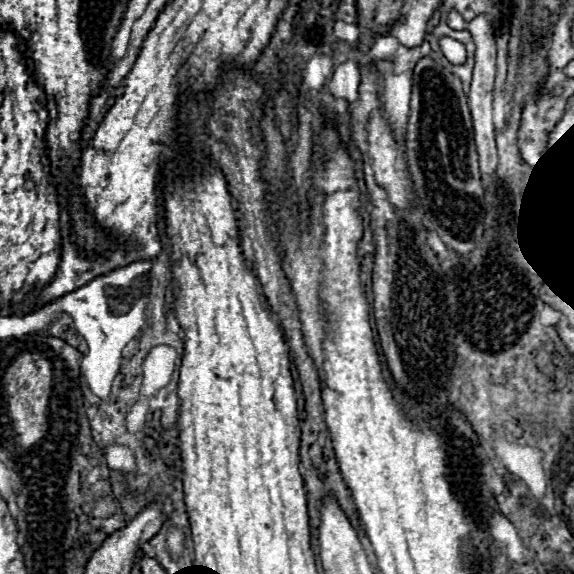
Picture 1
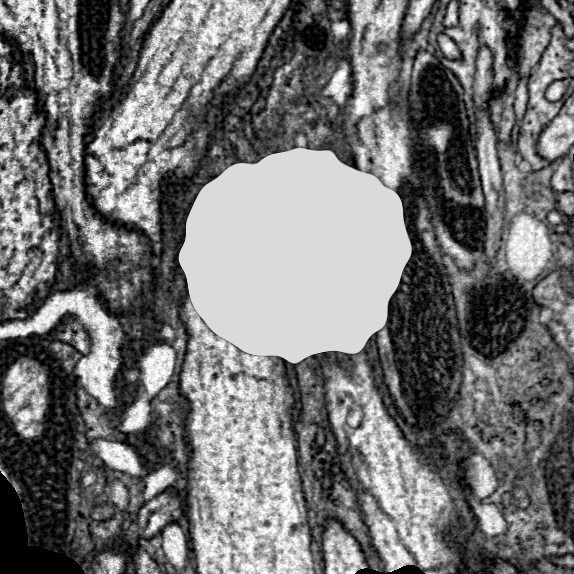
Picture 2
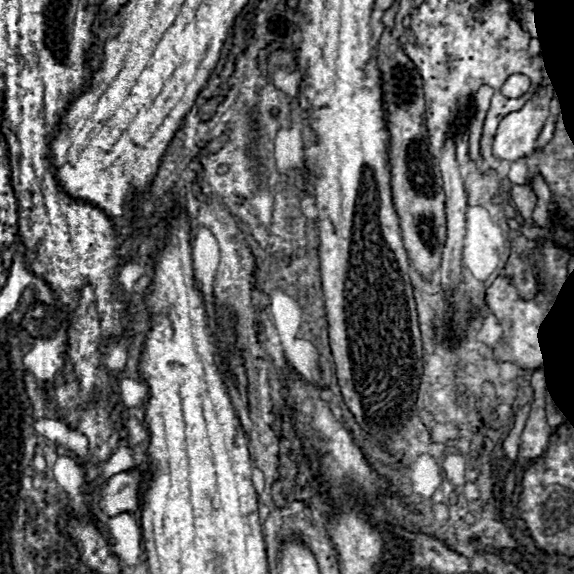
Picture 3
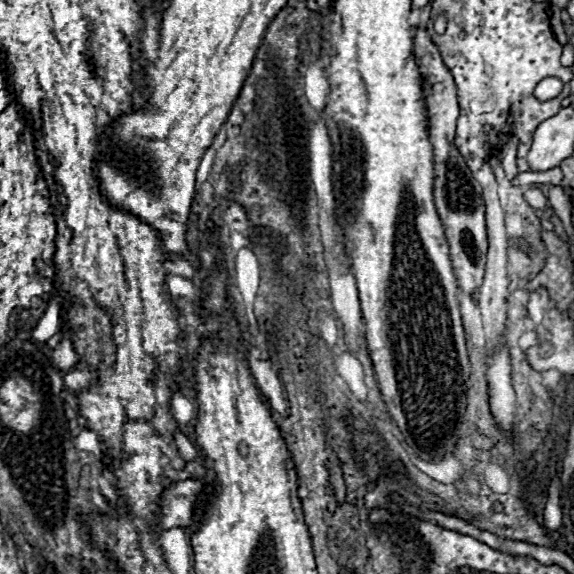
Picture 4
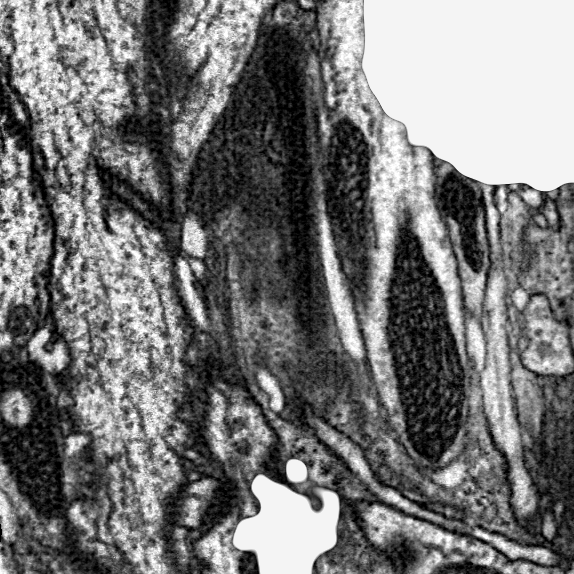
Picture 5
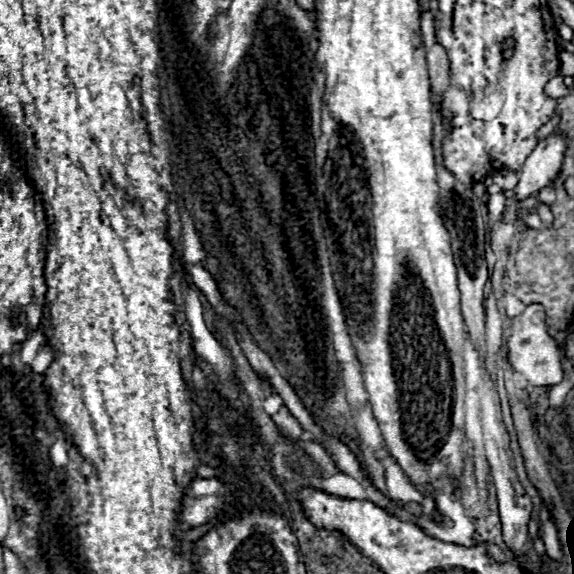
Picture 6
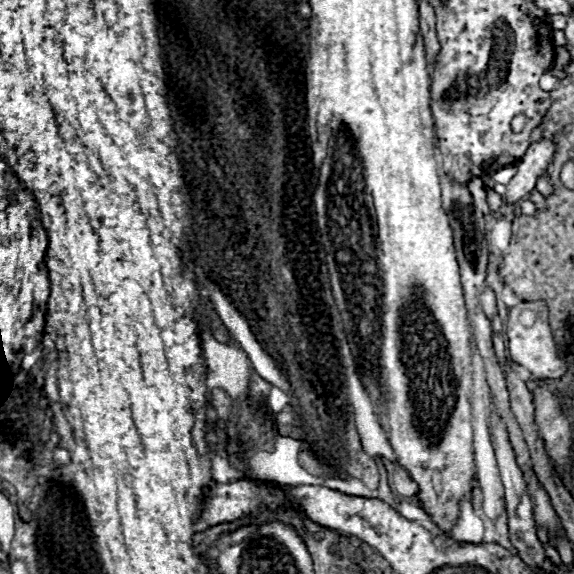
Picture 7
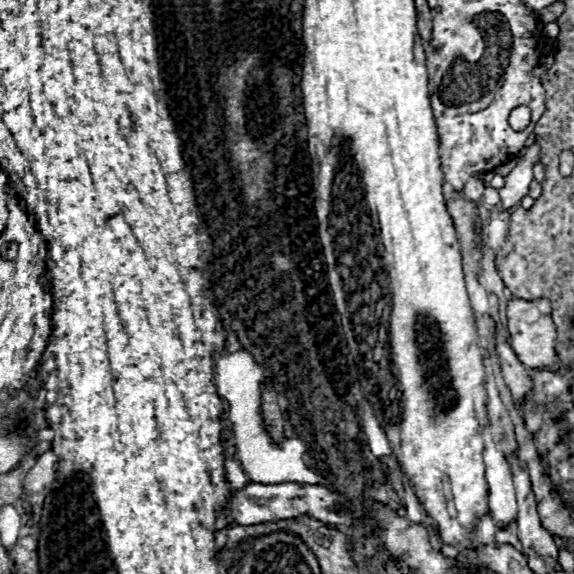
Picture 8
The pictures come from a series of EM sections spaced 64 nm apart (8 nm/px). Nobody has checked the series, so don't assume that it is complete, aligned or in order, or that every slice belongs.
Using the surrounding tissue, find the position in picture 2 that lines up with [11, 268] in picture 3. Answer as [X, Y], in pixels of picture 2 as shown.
[53, 286]

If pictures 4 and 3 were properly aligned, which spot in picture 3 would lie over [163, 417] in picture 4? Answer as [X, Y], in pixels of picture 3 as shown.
[117, 402]

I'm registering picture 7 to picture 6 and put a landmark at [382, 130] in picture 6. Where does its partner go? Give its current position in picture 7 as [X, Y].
[381, 127]

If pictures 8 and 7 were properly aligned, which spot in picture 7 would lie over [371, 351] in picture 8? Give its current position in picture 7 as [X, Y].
[365, 352]

